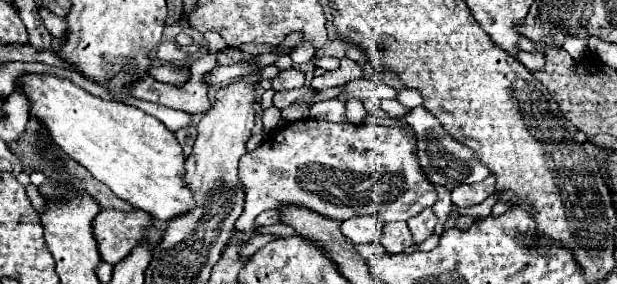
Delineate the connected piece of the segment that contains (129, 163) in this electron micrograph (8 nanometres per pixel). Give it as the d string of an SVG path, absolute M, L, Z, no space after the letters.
M24 72L16 78L16 86L24 92L24 96L30 102L30 118L38 120L40 126L48 132L52 142L68 154L74 162L84 166L96 180L106 184L118 198L126 200L134 208L140 208L148 212L154 222L164 224L172 220L174 216L180 216L194 208L192 192L184 186L184 154L182 148L174 136L158 118L120 102L106 102L84 88L76 86L72 80L54 76L54 74L36 74L36 72Z

